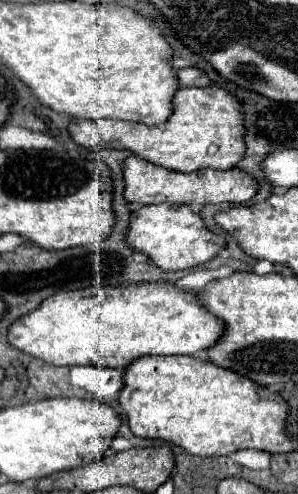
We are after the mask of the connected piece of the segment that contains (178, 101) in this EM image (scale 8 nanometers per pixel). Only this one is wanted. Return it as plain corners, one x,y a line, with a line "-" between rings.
219,86
179,88
173,98
173,114
161,126
145,126
121,120
77,120
69,126
73,140
85,148
125,148
177,172
201,168
229,170
245,156
245,116
237,96

